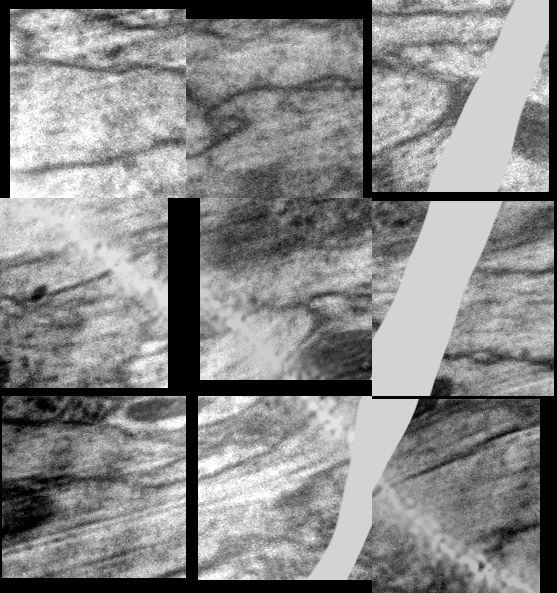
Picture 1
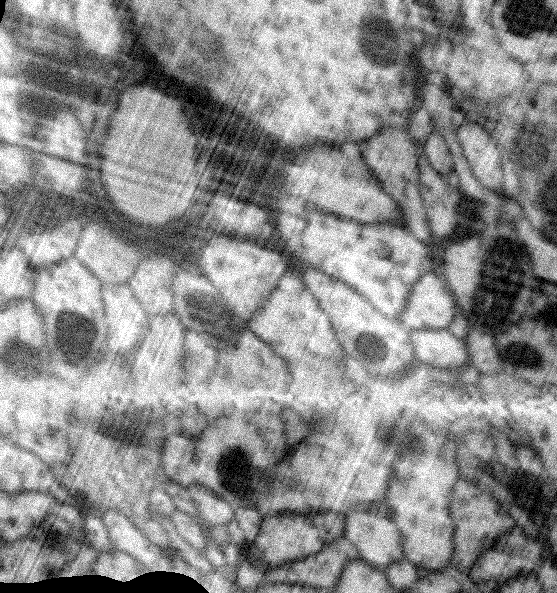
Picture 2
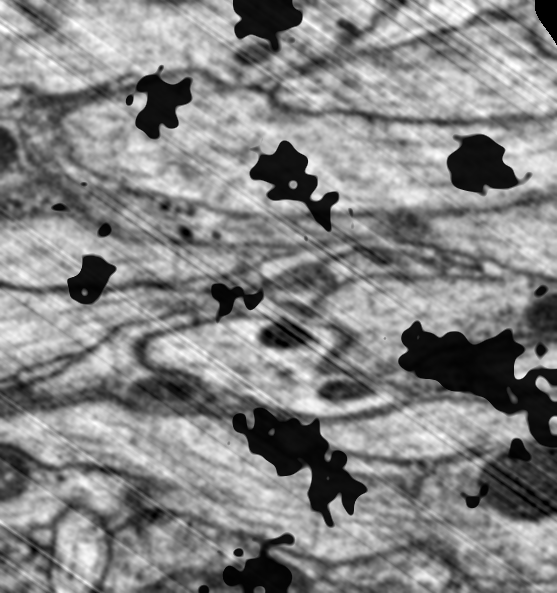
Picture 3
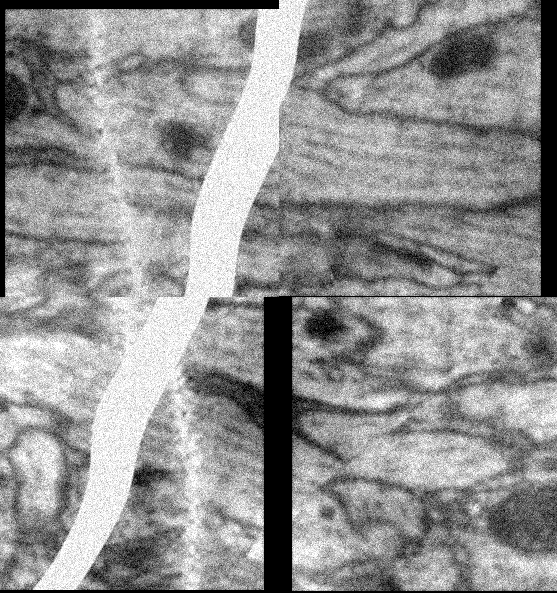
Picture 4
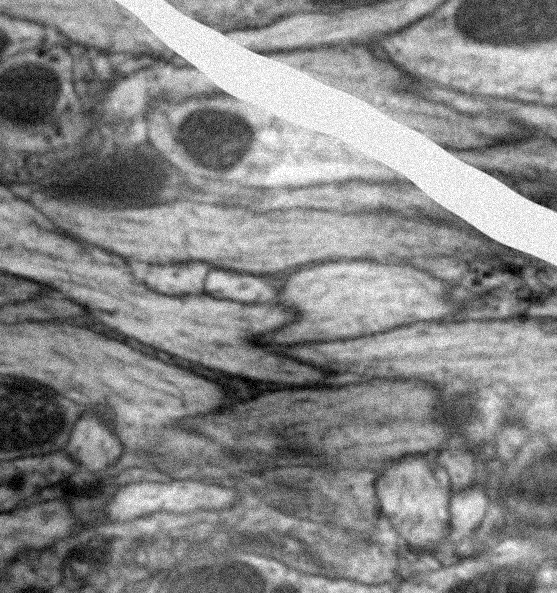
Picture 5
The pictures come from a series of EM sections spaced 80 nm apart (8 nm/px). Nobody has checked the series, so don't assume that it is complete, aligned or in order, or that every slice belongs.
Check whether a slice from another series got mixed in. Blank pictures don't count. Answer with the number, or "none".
2

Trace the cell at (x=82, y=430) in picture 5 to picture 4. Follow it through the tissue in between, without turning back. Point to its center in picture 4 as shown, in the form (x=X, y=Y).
(x=39, y=466)

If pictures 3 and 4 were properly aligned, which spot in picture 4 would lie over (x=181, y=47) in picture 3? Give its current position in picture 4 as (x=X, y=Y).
(x=192, y=25)

